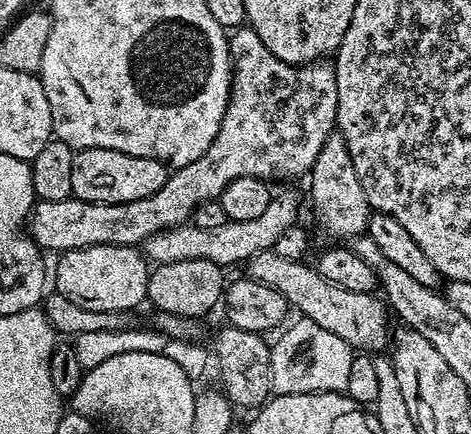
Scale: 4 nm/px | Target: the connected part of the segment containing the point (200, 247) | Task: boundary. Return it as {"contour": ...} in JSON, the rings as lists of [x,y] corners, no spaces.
{"contour":[[[288,191],[285,195],[280,193],[273,194],[270,206],[261,213],[260,216],[254,217],[250,221],[227,222],[222,225],[222,229],[198,229],[191,225],[183,227],[170,227],[166,231],[160,231],[157,235],[152,235],[143,244],[142,251],[145,256],[153,264],[157,263],[173,263],[174,261],[194,261],[195,259],[209,259],[211,263],[216,263],[222,269],[228,269],[231,263],[247,261],[258,253],[273,250],[278,241],[278,237],[282,237],[282,233],[286,233],[286,229],[297,226],[300,215],[300,203],[296,200],[296,195],[292,191]]]}

